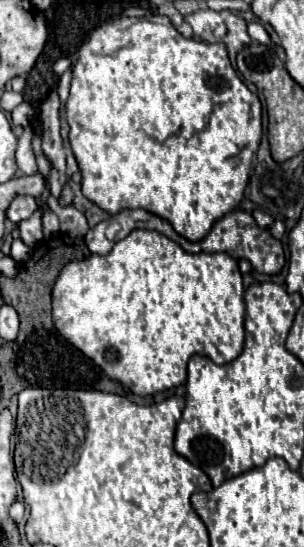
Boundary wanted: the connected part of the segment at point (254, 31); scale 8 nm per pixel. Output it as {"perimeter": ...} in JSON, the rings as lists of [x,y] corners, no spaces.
{"perimeter":[[[250,22],[248,24],[248,34],[253,41],[258,42],[259,44],[274,46],[269,34],[260,22]]]}

